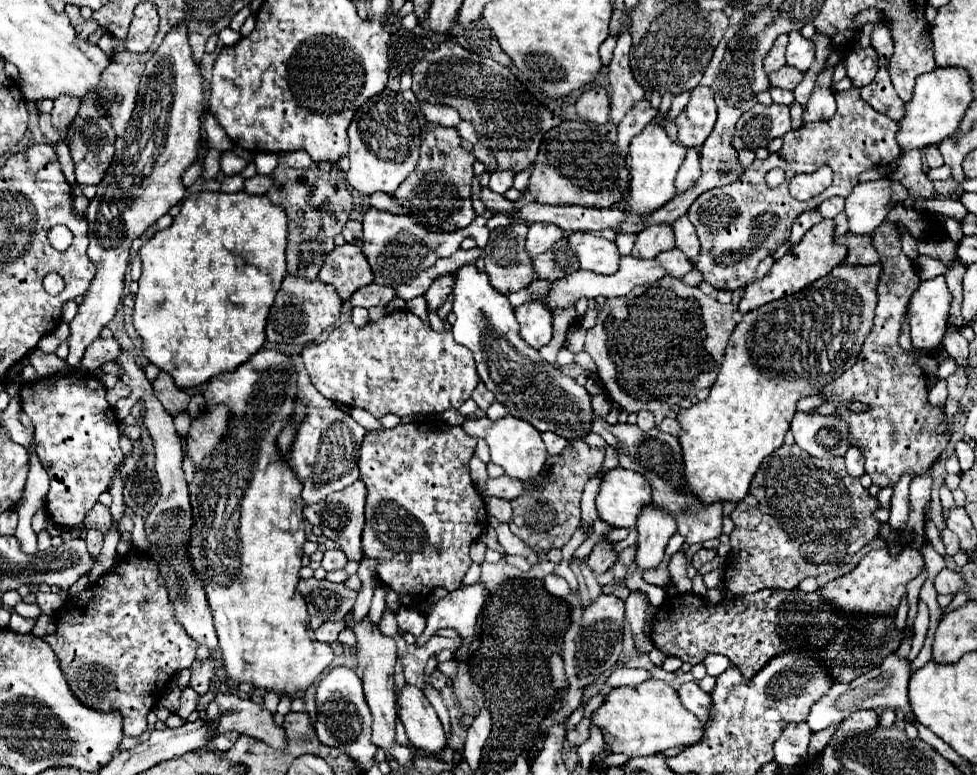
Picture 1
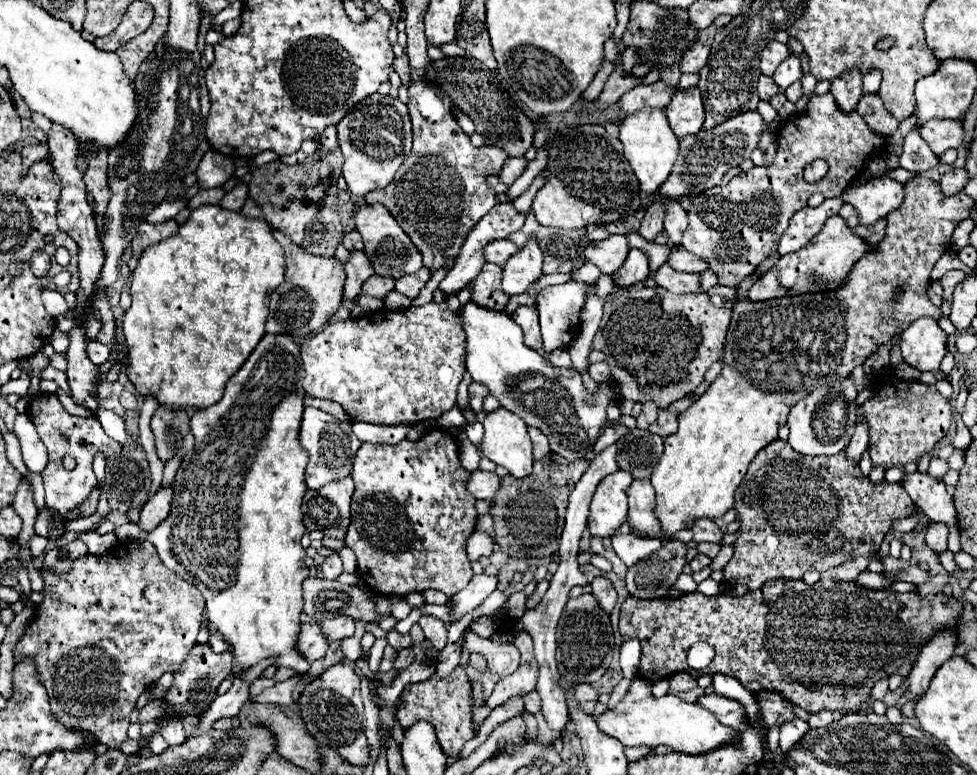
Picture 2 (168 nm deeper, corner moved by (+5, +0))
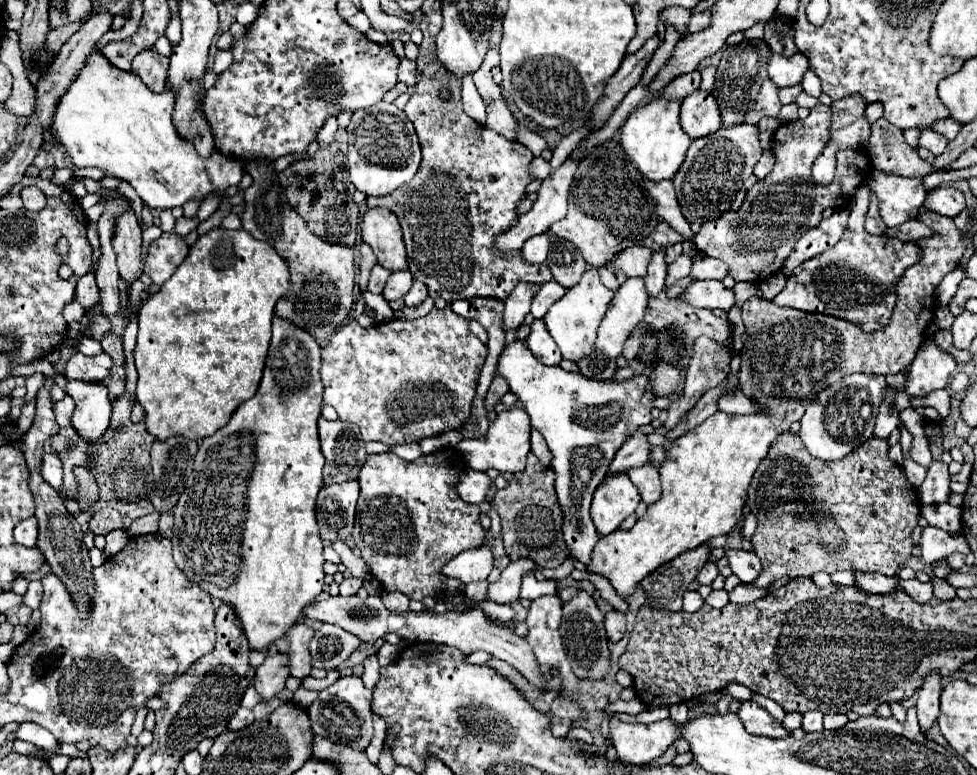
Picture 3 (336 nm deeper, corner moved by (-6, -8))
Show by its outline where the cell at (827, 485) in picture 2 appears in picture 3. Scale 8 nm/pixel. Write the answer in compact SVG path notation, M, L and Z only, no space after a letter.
M785 431L775 439L751 479L747 497L747 505L757 515L757 529L751 537L751 547L763 565L761 575L755 581L757 587L767 587L781 577L811 577L817 571L831 575L835 571L859 569L887 577L897 575L911 557L911 531L917 527L919 499L917 489L907 481L901 465L889 459L887 451L887 439L871 437L847 457L839 461L823 461L811 457L803 441L791 431Z

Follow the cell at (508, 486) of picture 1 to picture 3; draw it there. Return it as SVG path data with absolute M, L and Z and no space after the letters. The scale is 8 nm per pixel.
M463 471L459 475L459 481L455 485L455 491L459 491L459 497L467 503L481 503L485 501L485 495L489 491L489 485L491 485L491 479L487 477L487 473L483 471Z

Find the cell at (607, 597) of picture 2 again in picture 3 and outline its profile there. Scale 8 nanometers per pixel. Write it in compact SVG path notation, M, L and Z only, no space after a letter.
M619 611L607 613L607 617L605 617L605 629L607 629L609 641L617 643L625 635L625 615L619 613Z

